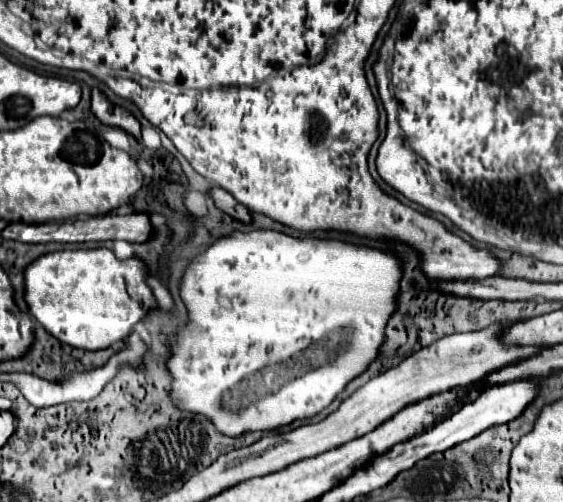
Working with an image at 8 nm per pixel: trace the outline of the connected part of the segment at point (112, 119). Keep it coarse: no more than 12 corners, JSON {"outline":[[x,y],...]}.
{"outline":[[99,89],[91,93],[91,111],[103,125],[141,137],[139,121],[113,107]]}

